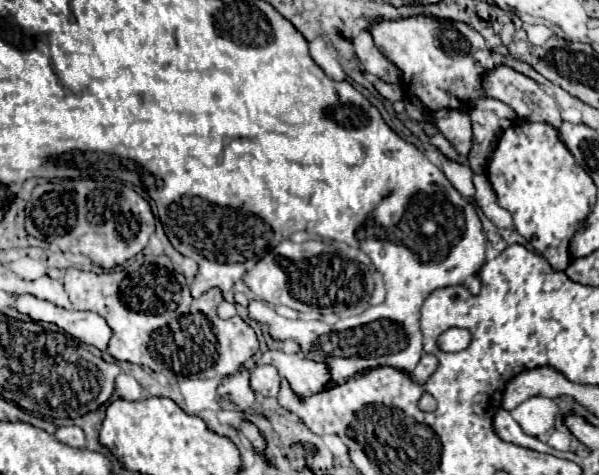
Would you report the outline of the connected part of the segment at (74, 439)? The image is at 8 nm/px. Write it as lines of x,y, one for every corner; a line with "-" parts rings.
62,426
58,428
58,432
54,434
60,442
68,444
68,446
76,446
76,448
84,448
86,446
86,438
84,432
78,426

